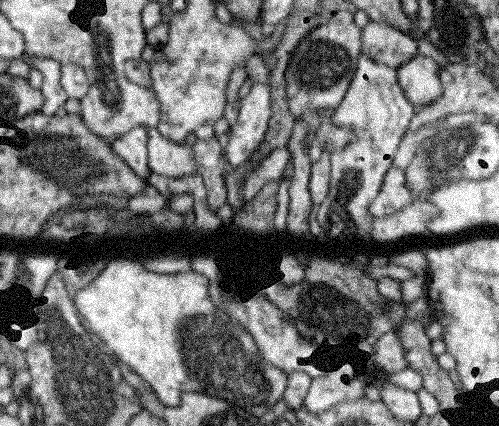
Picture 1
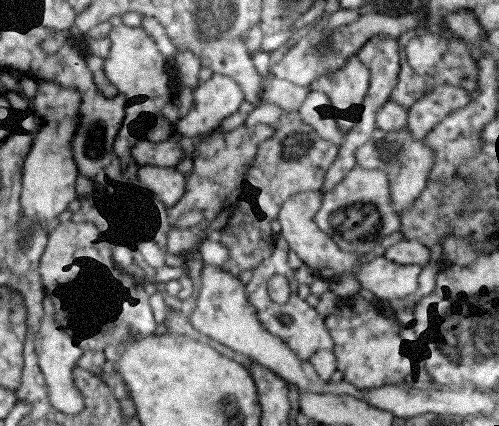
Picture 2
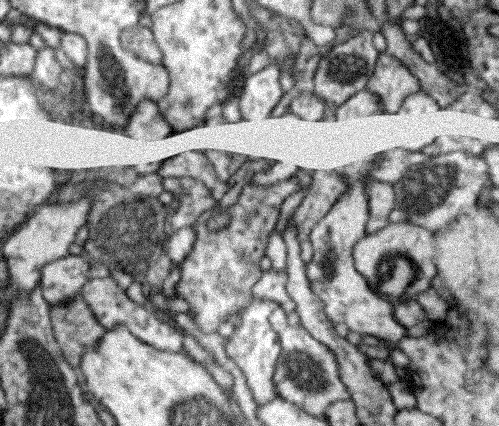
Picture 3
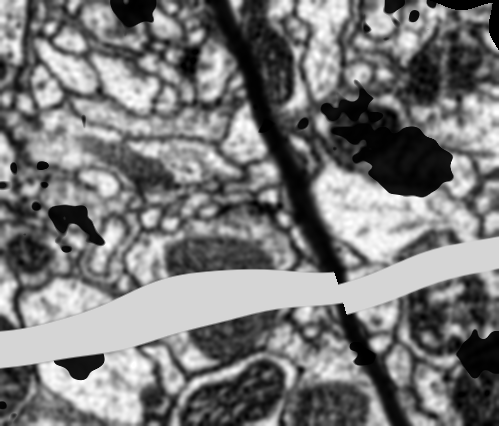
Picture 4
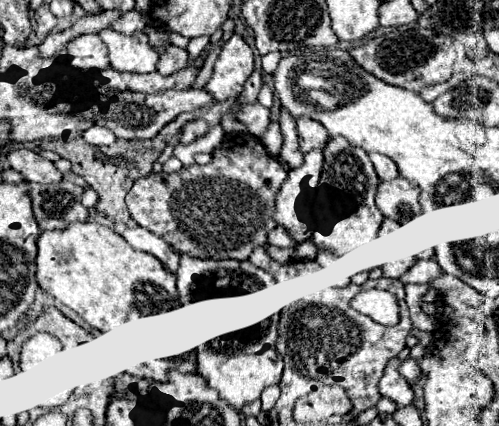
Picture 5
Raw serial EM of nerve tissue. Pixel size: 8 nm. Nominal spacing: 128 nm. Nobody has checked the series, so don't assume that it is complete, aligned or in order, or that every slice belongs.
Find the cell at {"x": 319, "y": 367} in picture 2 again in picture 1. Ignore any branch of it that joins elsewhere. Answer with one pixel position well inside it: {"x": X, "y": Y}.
{"x": 391, "y": 358}

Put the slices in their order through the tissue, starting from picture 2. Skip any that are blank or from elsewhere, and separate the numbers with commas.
2, 3, 1, 5, 4

